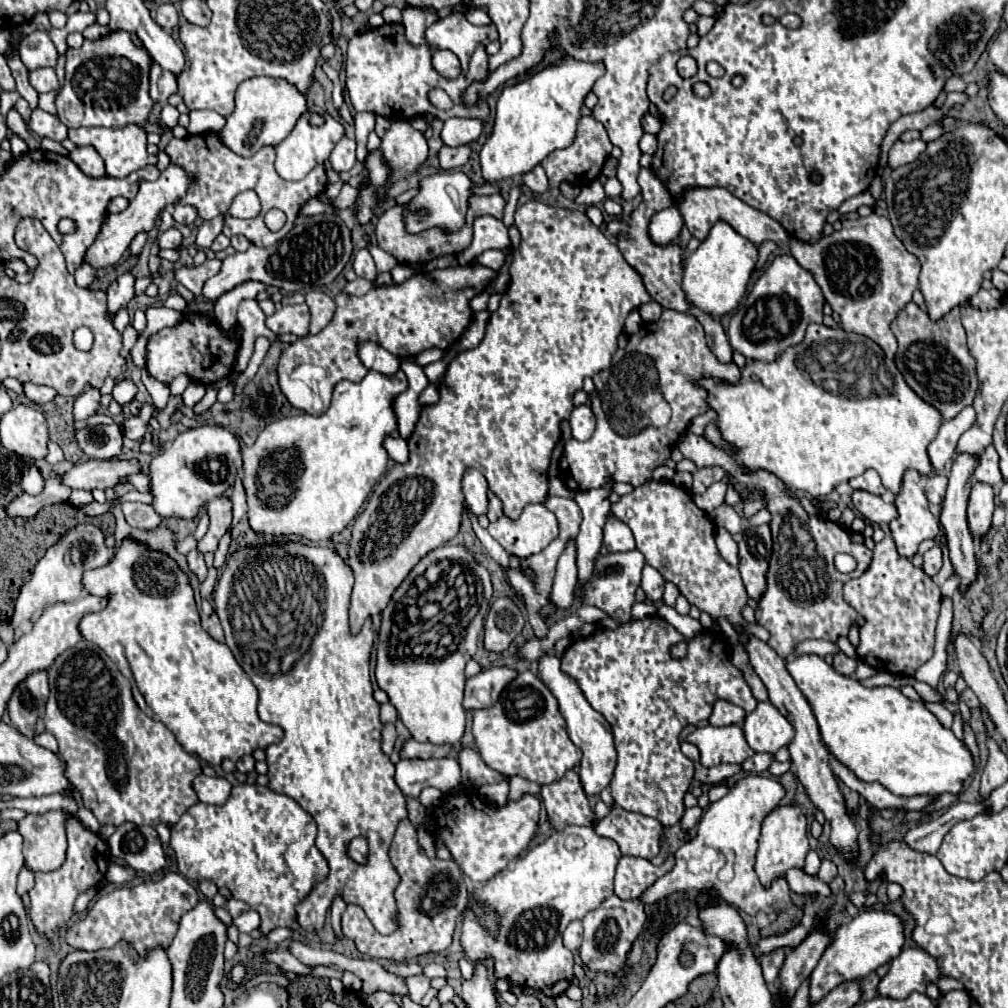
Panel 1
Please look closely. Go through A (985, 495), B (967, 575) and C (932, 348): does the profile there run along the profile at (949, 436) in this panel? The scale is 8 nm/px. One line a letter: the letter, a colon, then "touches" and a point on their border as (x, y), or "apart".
A: apart
B: touches (951, 465)
C: touches (958, 412)

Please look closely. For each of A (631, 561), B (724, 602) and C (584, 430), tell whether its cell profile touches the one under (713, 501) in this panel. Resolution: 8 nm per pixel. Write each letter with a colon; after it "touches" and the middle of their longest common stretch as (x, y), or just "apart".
A: apart
B: touches (696, 506)
C: apart

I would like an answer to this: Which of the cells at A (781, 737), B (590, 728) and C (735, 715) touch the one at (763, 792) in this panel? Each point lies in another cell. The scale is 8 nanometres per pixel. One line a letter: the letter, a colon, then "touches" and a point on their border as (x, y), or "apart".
A: apart
B: apart
C: apart

